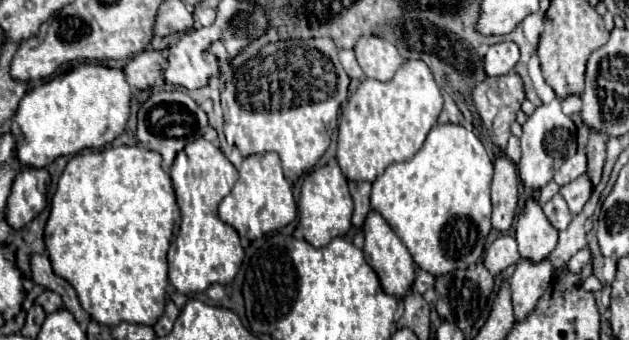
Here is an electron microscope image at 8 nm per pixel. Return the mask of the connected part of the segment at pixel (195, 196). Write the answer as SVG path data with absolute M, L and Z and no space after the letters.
M202 138L194 140L194 144L186 144L186 148L178 152L170 176L182 212L180 232L168 252L170 284L180 294L204 292L210 284L230 284L244 260L244 250L240 246L238 232L220 220L218 204L230 194L234 182L238 180L236 168L220 148Z

